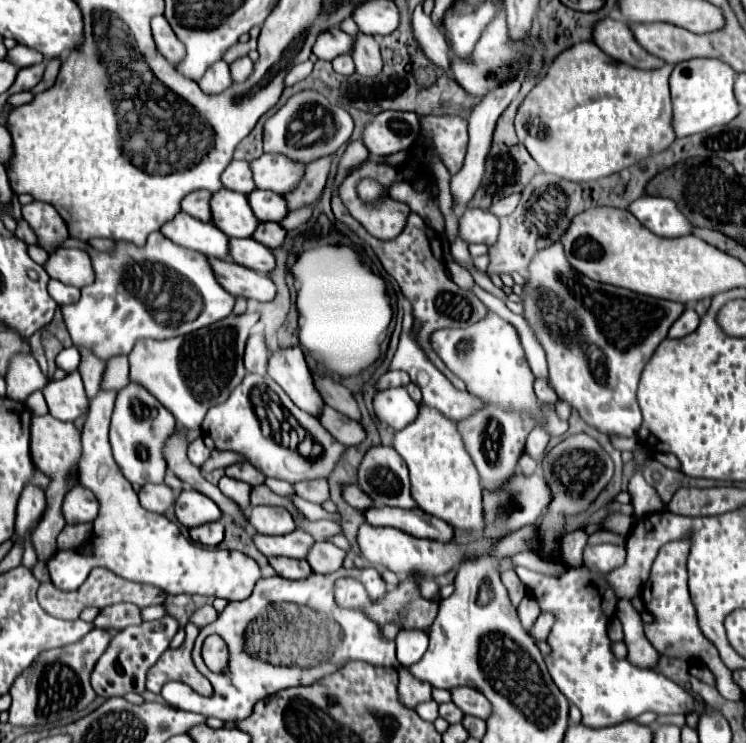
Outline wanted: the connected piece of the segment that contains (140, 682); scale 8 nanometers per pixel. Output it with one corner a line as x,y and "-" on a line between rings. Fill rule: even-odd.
165,614
159,620
143,622
141,626
127,626
125,630
117,632
111,638
111,644
107,646
107,650
101,654
99,662
95,664
95,670
91,674
91,686
93,686
93,690
99,696
103,696
103,698
123,696
127,692
141,694
145,690
147,670
169,648
169,642
177,634
177,630
179,630
179,622
173,616

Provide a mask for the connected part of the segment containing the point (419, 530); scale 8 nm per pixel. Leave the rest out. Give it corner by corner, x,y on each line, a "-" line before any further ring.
371,506
371,508
363,510
363,518
371,526
393,526
393,528
403,530
417,538
431,538
431,540
439,540
439,542
449,542
453,538
453,528
447,522
443,522
419,508
403,510
403,508

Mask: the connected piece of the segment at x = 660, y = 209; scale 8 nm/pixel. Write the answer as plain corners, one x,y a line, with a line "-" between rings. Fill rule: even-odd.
645,194
643,198
637,198
635,202
631,202
627,210
657,236
677,238
677,236
691,234
693,230
693,226
679,212
675,202
667,198
655,198

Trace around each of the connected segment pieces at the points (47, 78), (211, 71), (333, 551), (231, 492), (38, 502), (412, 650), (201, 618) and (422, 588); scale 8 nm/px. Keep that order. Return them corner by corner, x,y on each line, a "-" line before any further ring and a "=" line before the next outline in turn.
59,58
51,60
45,68
42,80
31,91
38,94
50,88
57,78
60,66
61,61
=
217,60
215,64
211,64
207,68
207,72
203,74
203,78
197,82
201,86
203,92
207,94
219,94
221,90
225,90
227,86
231,86
231,76
229,76
229,66
223,60
=
315,542
307,554
307,562
313,572
329,574
341,568
345,552
329,542
=
223,476
219,480
219,490
231,498
239,508
241,512
247,516
249,510
251,510
251,504
249,504
249,494
251,494
251,486
247,482
241,482
241,480
233,480
233,478
227,478
=
27,484
23,488
19,504
17,504
17,522
15,522
17,538
25,536
25,532
35,526
35,522
45,512
45,506
47,506
45,490
37,484
=
401,630
395,638
395,644
397,644
397,660
403,666
411,666
425,654
429,638
421,630
=
203,606
203,608
199,608
199,610
191,616
191,622
197,624
199,628
203,628
203,626
215,622
215,620
217,620
217,612
215,612
213,606
=
424,577
421,578
421,582
419,582
419,591
421,596
425,599
429,600
434,597
434,595
438,592
439,586
435,582
432,577

